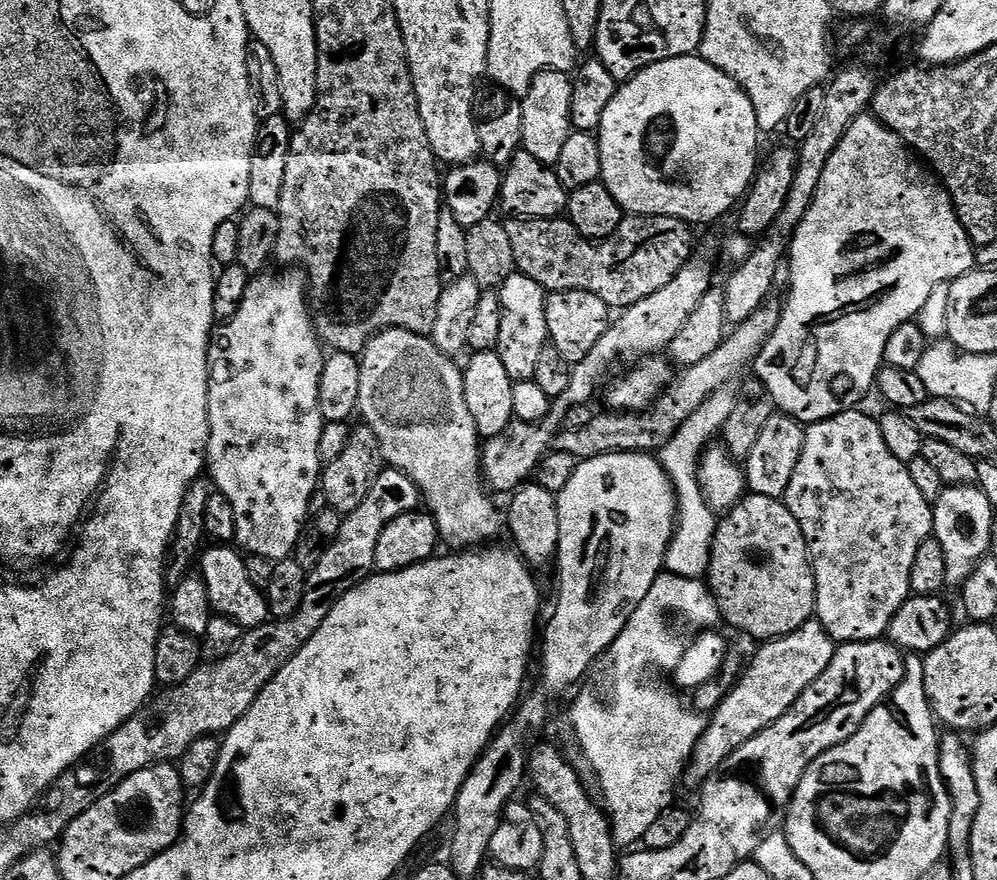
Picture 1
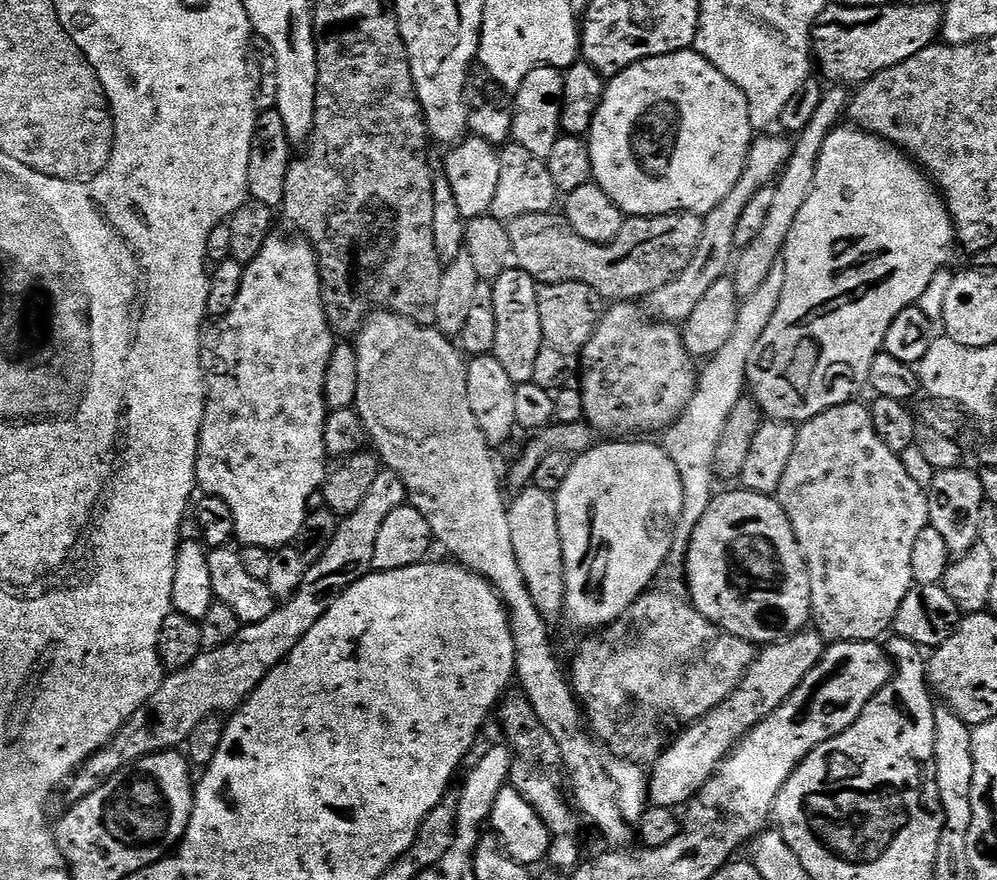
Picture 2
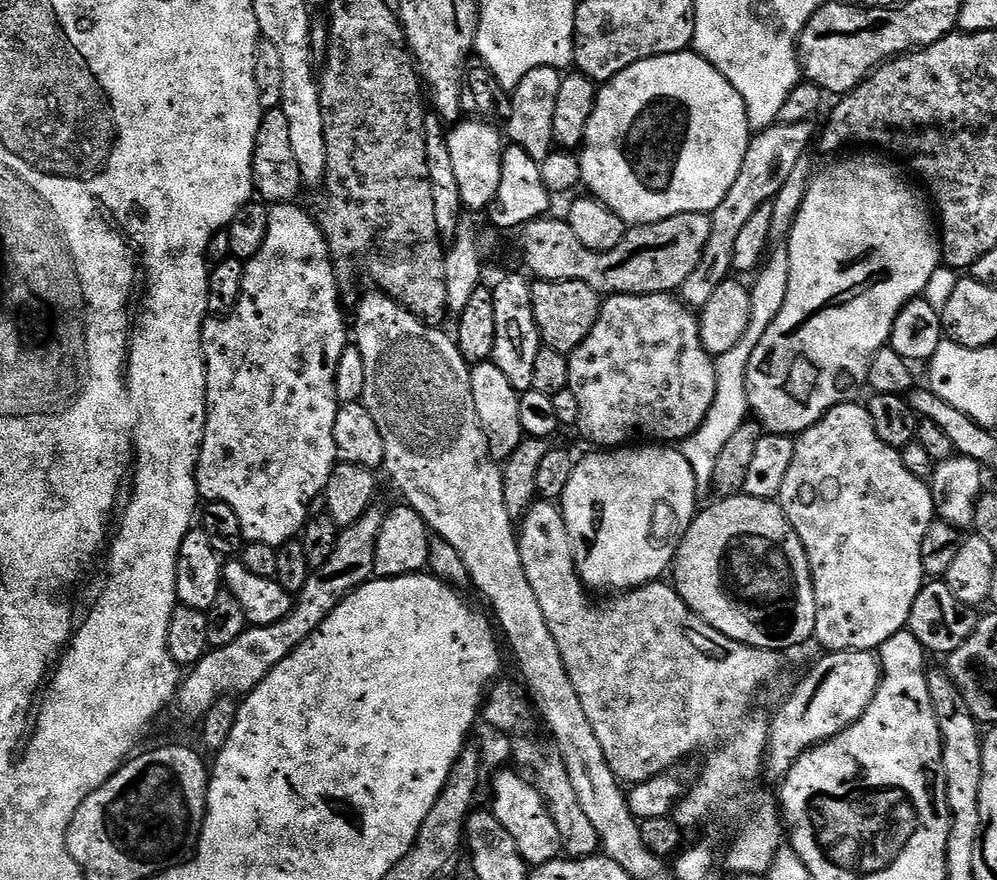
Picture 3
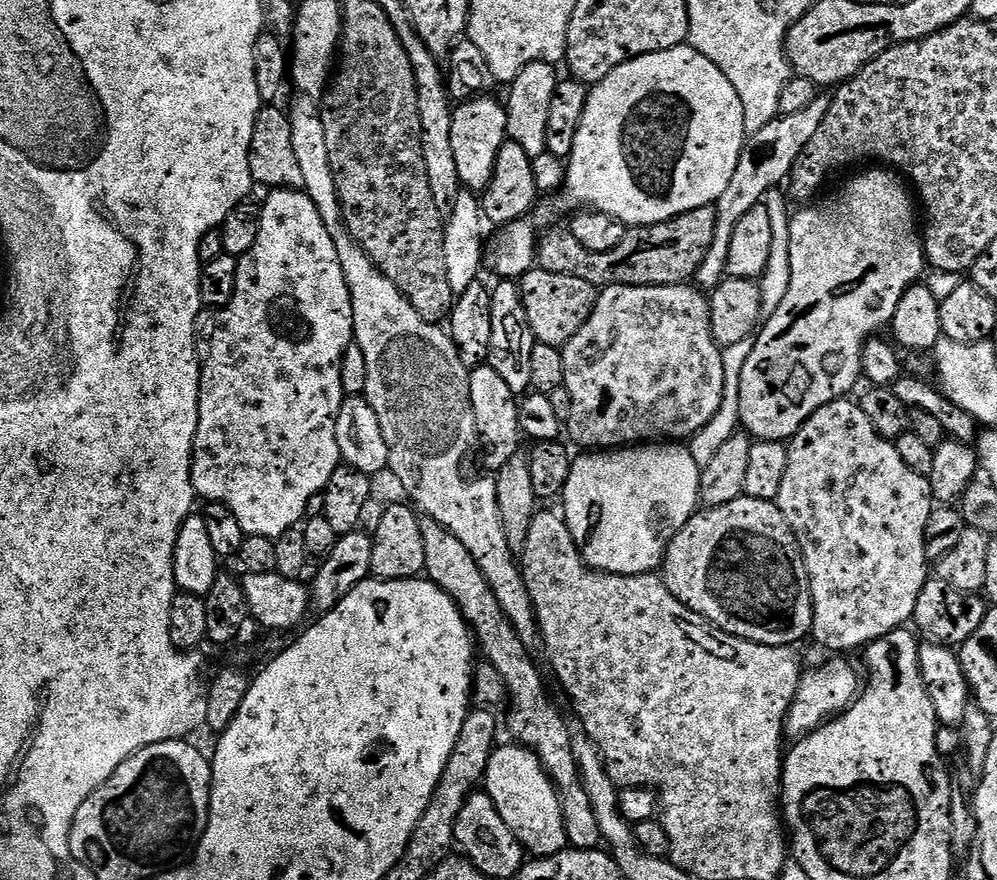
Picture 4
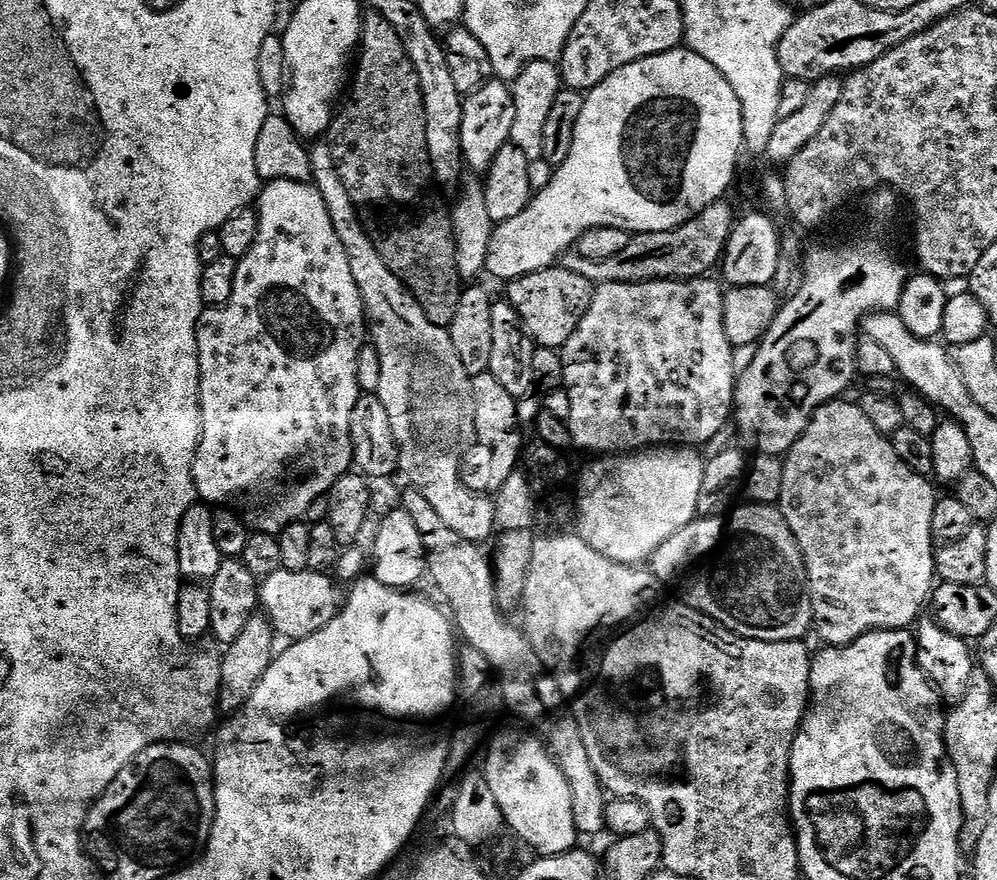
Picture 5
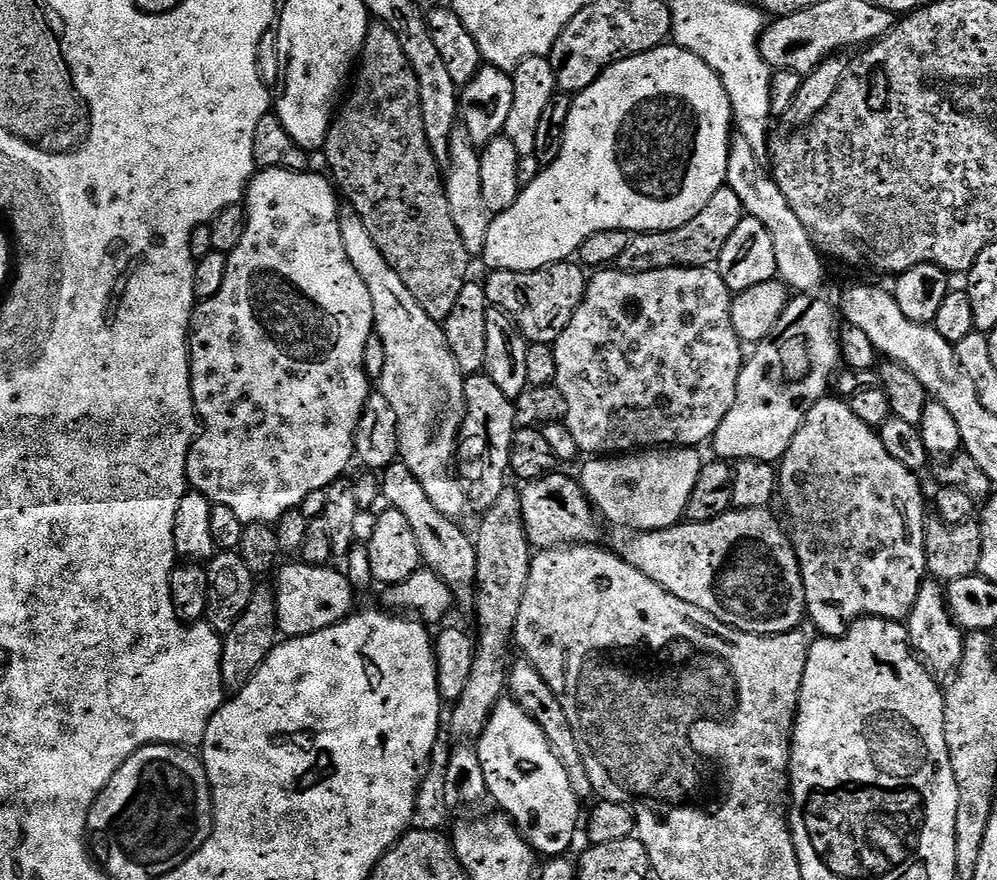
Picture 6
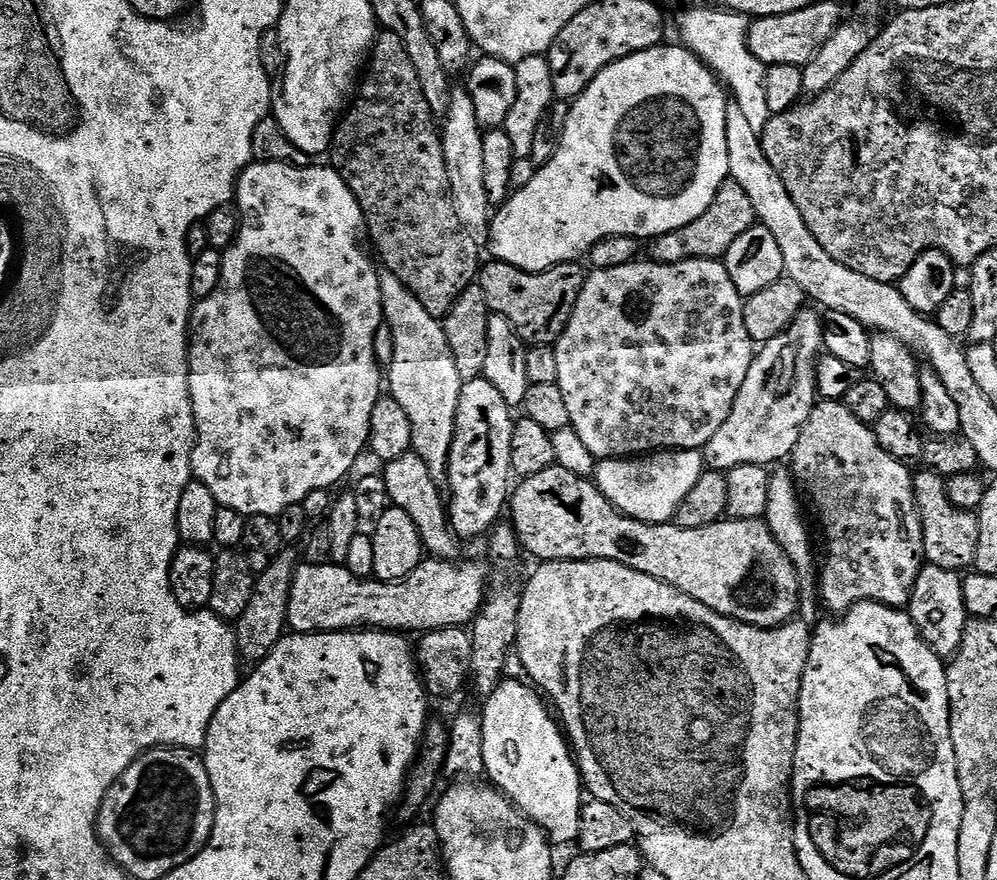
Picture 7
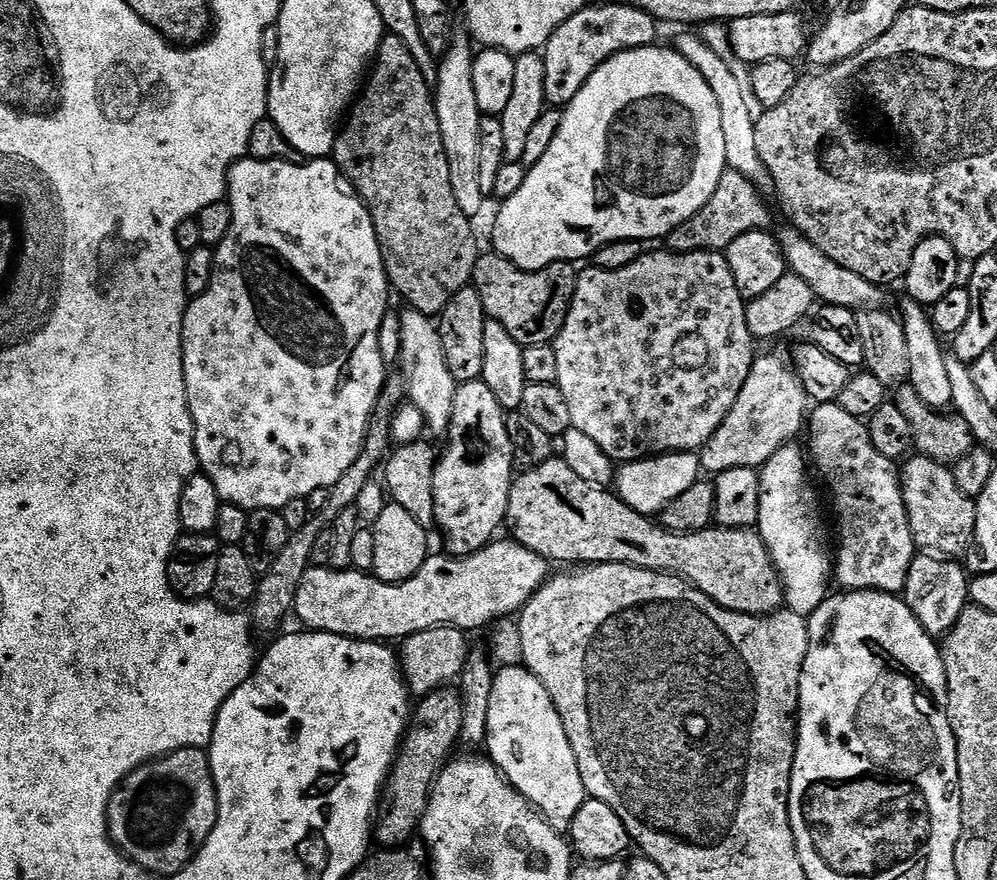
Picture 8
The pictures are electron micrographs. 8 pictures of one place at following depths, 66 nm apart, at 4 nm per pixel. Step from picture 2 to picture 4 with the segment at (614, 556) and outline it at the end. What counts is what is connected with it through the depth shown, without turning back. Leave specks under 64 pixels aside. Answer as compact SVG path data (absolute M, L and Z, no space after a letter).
M629 446L619 450L592 450L580 455L584 456L577 455L573 459L570 478L562 493L562 501L564 500L562 515L585 564L598 572L609 572L615 576L646 576L655 573L663 565L664 554L668 551L672 539L680 533L682 526L686 526L688 519L696 515L698 511L702 469L691 456L689 449L684 446Z

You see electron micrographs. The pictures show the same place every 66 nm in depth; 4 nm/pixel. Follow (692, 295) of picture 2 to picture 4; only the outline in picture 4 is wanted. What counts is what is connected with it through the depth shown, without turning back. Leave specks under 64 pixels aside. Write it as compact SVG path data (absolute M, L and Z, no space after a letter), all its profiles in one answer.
M824 94L817 95L806 110L793 116L777 116L770 122L770 126L762 126L756 136L748 136L742 154L738 158L738 170L734 170L734 178L730 178L730 186L722 198L715 202L716 209L716 233L714 242L710 244L710 250L706 252L706 258L702 258L702 266L698 266L694 280L701 289L711 290L717 288L728 276L726 258L730 258L730 238L734 238L734 226L743 218L749 210L761 207L764 195L768 190L780 188L792 175L794 162L804 154L810 138L814 138L818 126L822 126L822 118L826 118L830 100Z

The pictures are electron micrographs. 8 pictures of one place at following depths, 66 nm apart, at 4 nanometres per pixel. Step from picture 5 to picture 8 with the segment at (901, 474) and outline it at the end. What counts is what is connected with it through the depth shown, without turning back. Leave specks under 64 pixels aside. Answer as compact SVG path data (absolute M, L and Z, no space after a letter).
M836 403L831 404L816 404L811 409L810 415L806 420L806 436L808 432L808 444L806 443L806 456L810 461L811 467L820 475L822 483L828 487L828 500L832 503L832 516L836 519L836 544L834 540L834 580L835 583L840 583L841 589L850 592L891 592L893 594L903 593L906 586L906 574L910 570L910 562L918 555L918 549L914 538L912 537L912 531L910 530L910 524L908 522L908 515L906 514L906 508L904 506L904 499L902 498L902 492L900 490L900 476L898 473L897 465L890 458L886 458L878 450L874 450L874 444L870 442L868 437L868 429L865 421L854 418L854 414L846 414L846 410L842 410L842 406L838 406Z

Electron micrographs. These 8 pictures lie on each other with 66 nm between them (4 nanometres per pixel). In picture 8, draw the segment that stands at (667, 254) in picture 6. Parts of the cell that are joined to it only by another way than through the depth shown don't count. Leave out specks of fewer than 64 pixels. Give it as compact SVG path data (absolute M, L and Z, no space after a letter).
M731 170L724 171L718 182L718 190L714 190L710 202L706 202L706 206L702 206L702 210L698 210L694 218L682 222L682 226L678 226L668 235L667 251L724 252L730 242L734 242L734 238L747 232L767 229L768 208L760 204L759 195L761 196L761 193L756 185L749 183L745 176Z

